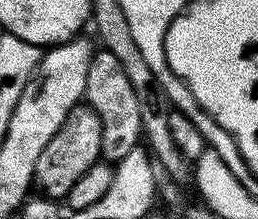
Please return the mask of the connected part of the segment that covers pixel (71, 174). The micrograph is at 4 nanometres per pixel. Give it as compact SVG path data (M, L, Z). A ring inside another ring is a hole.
M81 102L76 108L69 110L69 118L61 122L61 130L57 130L49 146L41 150L34 187L50 200L59 202L66 198L69 190L73 190L77 178L81 178L81 174L85 174L85 170L89 170L94 164L100 163L101 128L101 119L88 103Z

